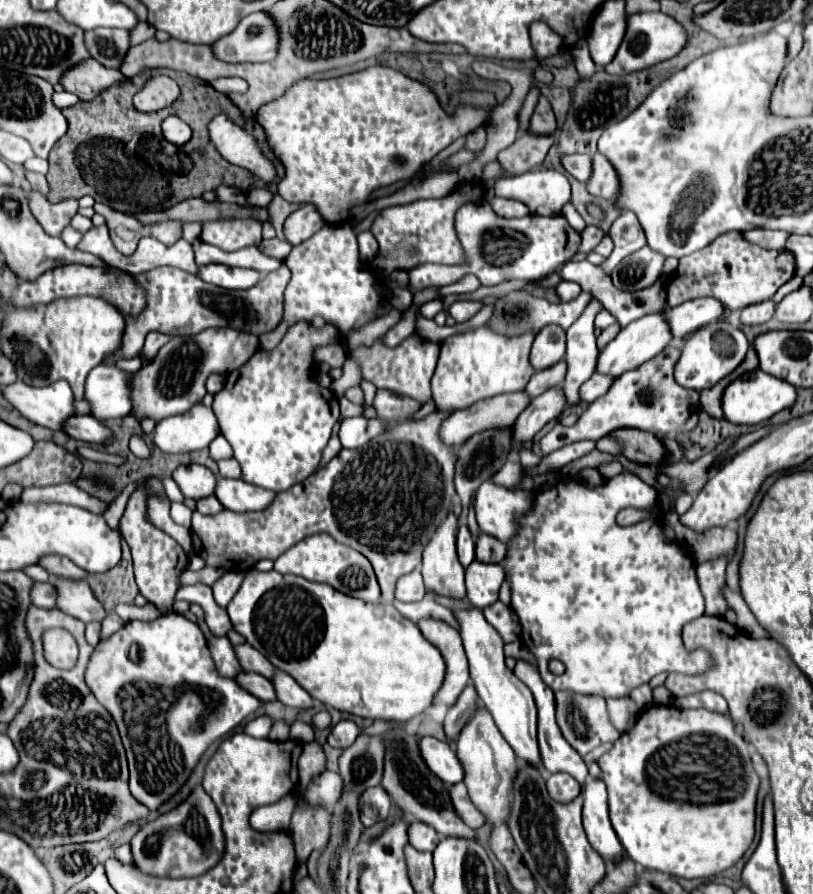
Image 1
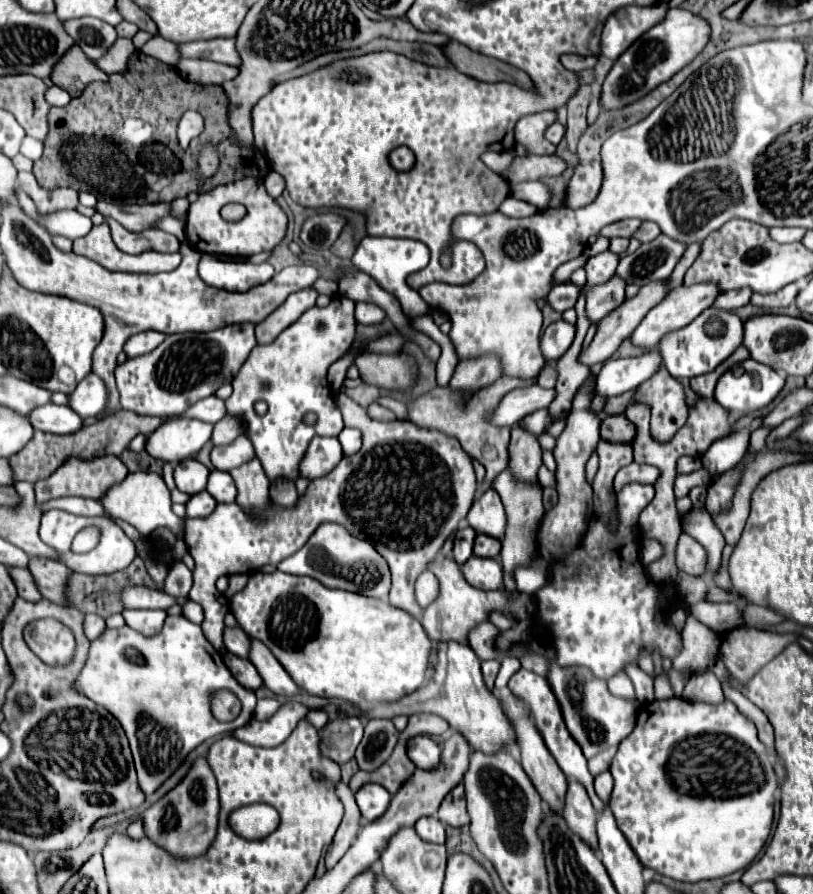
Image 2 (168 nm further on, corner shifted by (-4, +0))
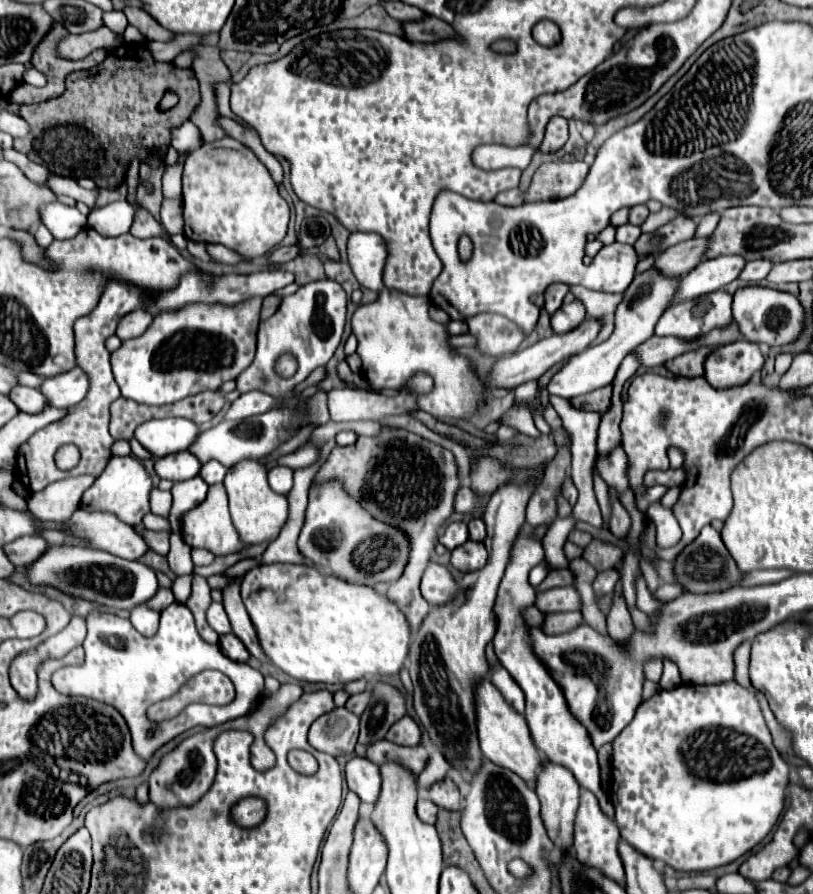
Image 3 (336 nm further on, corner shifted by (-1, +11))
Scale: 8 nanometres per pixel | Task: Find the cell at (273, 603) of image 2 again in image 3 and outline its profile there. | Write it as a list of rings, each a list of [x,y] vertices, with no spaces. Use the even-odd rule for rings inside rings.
[[[261,564],[241,580],[241,598],[251,616],[263,652],[295,680],[347,684],[367,676],[399,674],[409,656],[411,628],[395,604],[369,586],[349,584],[337,576],[325,576],[305,564]]]

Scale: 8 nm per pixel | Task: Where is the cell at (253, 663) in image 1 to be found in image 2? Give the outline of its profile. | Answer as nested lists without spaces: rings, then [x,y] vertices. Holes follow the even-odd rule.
[[[224,627],[224,645],[230,653],[238,655],[238,657],[248,657],[248,647],[250,647],[250,639],[248,635],[242,631],[242,627]]]

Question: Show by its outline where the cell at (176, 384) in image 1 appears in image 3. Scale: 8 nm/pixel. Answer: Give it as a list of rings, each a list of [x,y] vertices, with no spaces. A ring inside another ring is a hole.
[[[263,298],[245,300],[235,306],[189,304],[181,308],[181,312],[161,312],[159,316],[155,316],[153,324],[139,338],[125,340],[121,348],[111,354],[113,376],[121,388],[121,396],[139,404],[163,406],[205,390],[219,390],[225,380],[235,380],[237,374],[243,372],[255,356],[261,302]]]

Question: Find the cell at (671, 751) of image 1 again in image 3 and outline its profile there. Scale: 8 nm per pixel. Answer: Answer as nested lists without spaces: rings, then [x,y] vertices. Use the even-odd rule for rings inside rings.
[[[729,680],[723,684],[713,684],[713,686],[681,684],[671,690],[659,690],[655,696],[641,702],[631,724],[625,726],[625,730],[621,732],[621,736],[617,736],[617,740],[613,740],[611,768],[613,768],[611,802],[615,806],[615,822],[619,826],[621,838],[625,842],[629,842],[641,854],[645,854],[653,860],[661,860],[667,866],[671,866],[675,870],[683,870],[683,872],[705,872],[705,870],[729,864],[729,862],[737,860],[739,856],[747,854],[749,850],[753,850],[775,826],[775,822],[783,810],[785,788],[789,784],[789,766],[785,764],[785,760],[779,756],[777,748],[771,742],[769,728],[765,726],[765,720],[763,720],[763,714],[759,710],[755,696],[747,688],[741,688],[735,680]]]

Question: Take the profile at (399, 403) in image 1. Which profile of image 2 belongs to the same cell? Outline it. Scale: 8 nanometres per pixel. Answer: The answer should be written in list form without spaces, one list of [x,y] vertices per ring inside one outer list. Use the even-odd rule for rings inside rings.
[[[498,377],[492,385],[484,387],[484,391],[456,391],[456,389],[452,391],[452,387],[438,387],[438,389],[432,389],[430,393],[420,395],[418,399],[410,401],[408,413],[410,413],[410,419],[418,427],[438,429],[438,431],[446,433],[448,437],[456,437],[460,441],[462,449],[486,467],[484,487],[488,487],[488,483],[492,483],[492,479],[508,467],[508,443],[511,436],[510,427],[492,425],[488,421],[488,417],[494,413],[502,395],[510,393],[512,389],[534,385],[534,383],[536,383],[536,379]]]

